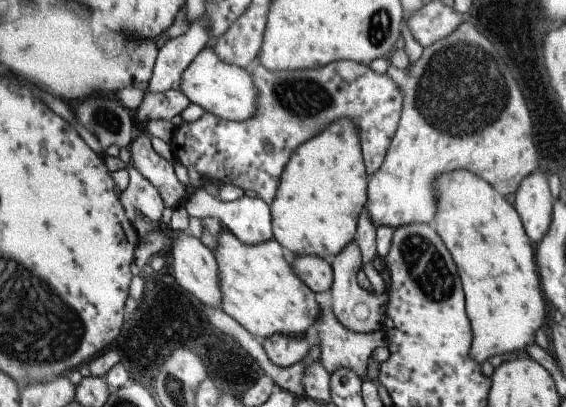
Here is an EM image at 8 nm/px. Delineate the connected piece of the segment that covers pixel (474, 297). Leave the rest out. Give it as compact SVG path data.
M465 170L444 173L434 181L436 216L431 228L439 234L449 250L465 294L465 312L471 324L470 358L481 364L491 356L525 351L535 338L535 332L545 323L545 300L539 288L539 278L533 262L533 248L523 232L517 212L487 182Z

